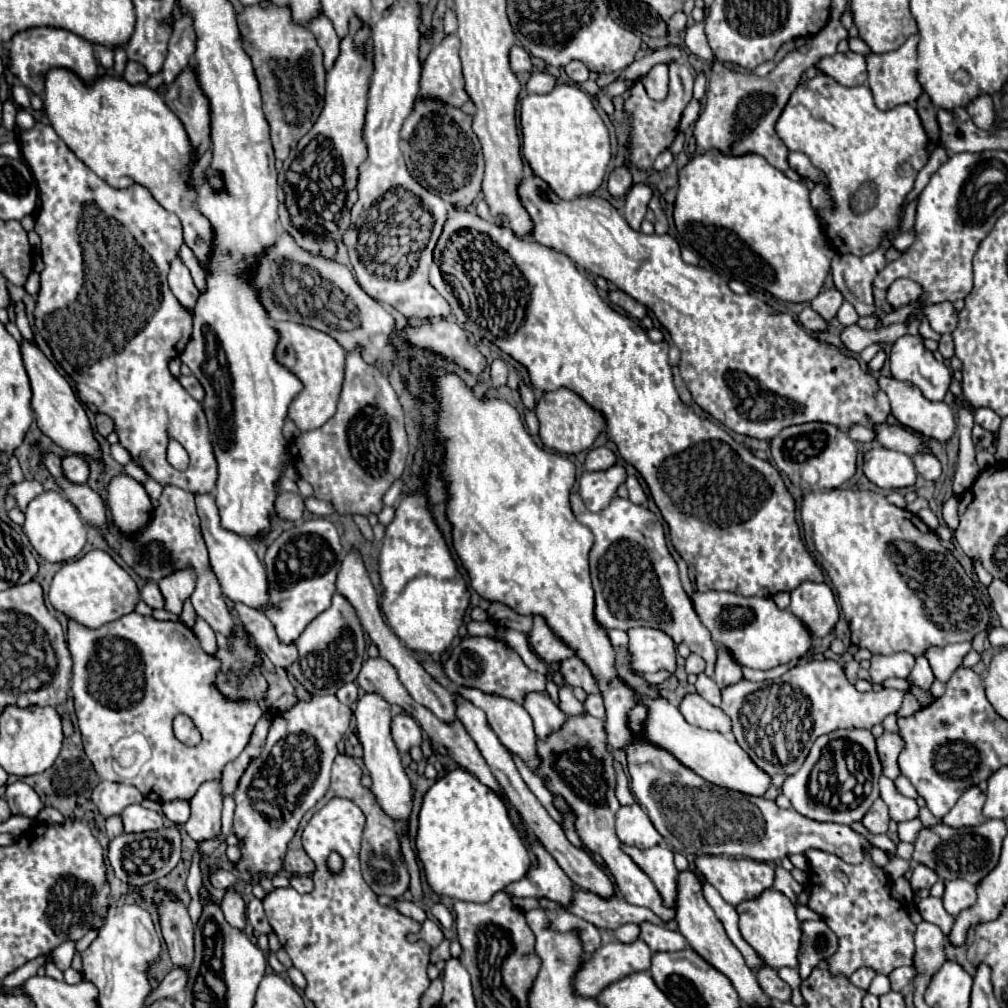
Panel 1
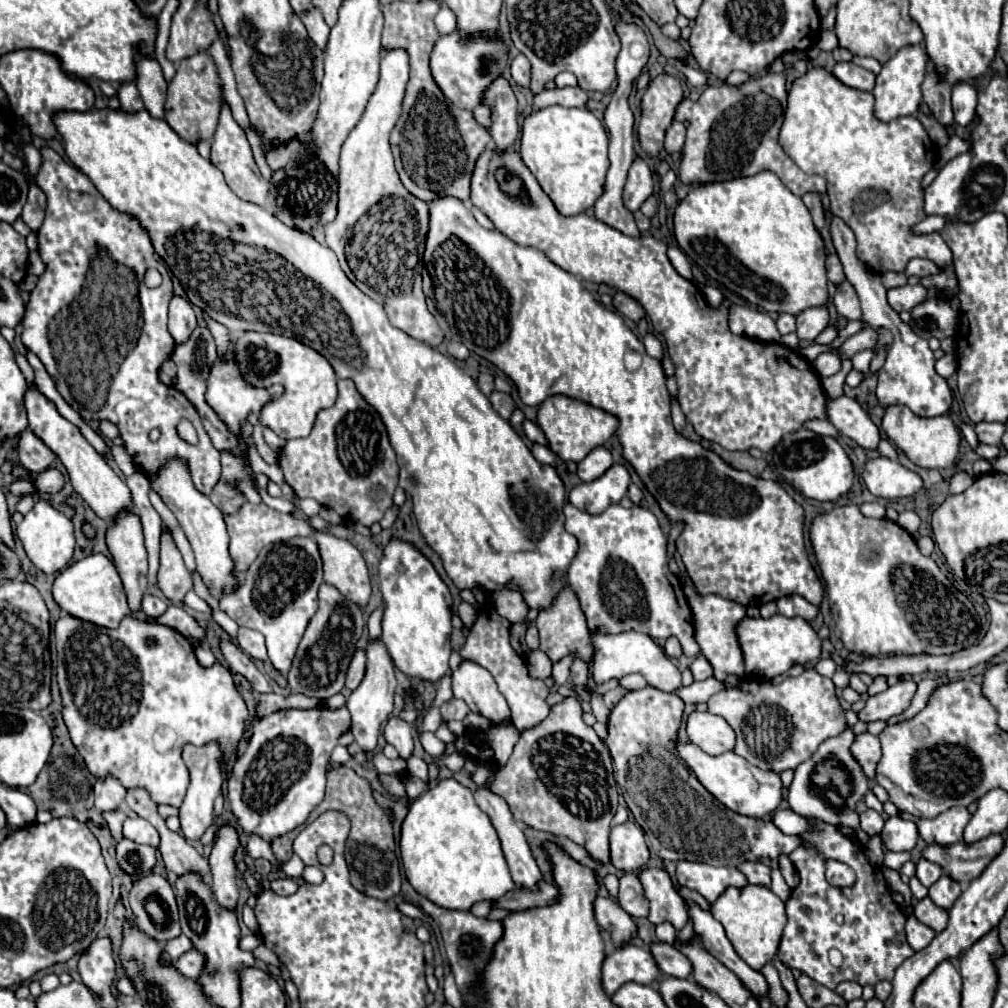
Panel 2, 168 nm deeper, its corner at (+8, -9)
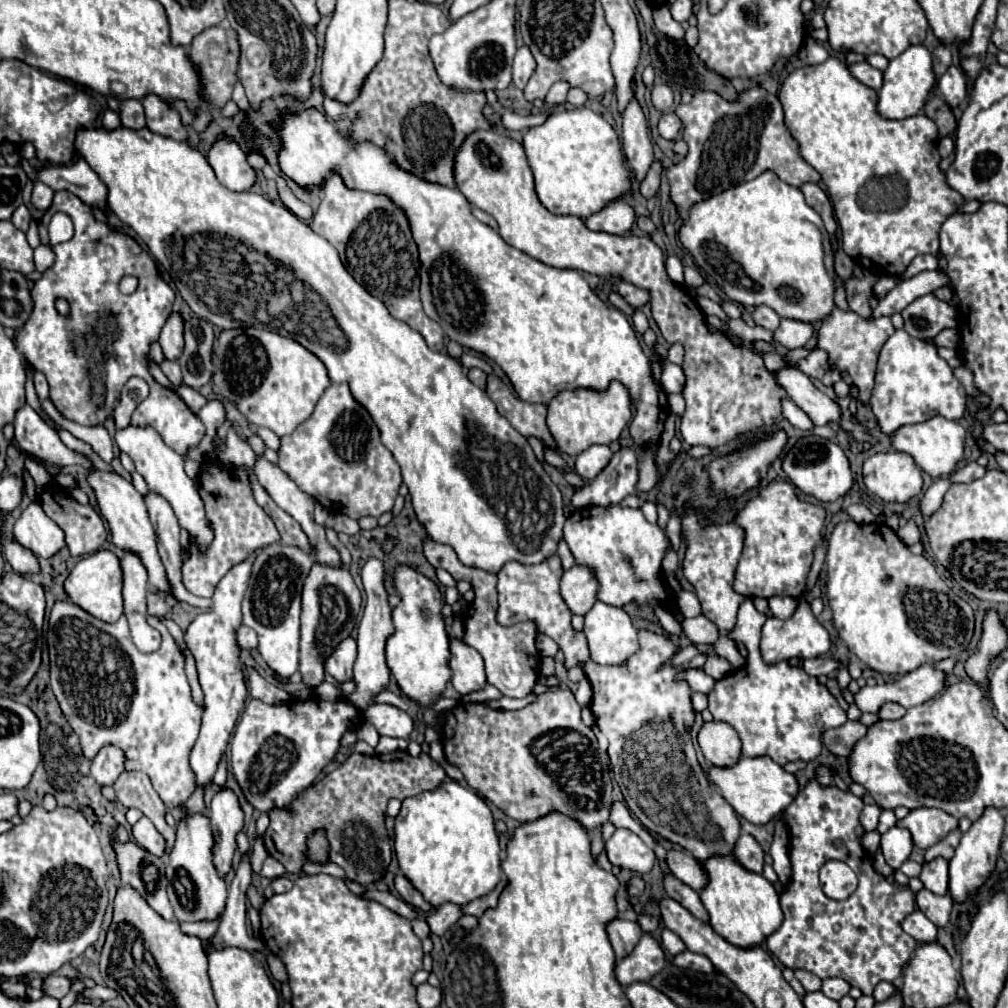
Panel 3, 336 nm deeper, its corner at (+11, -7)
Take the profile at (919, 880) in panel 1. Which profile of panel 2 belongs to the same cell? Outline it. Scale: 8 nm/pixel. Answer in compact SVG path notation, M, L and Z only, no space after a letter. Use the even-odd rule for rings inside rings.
M923 857L919 859L919 863L917 863L917 877L919 877L919 881L925 887L931 887L941 877L941 873L943 873L943 869L937 863L931 863L931 861L923 859Z

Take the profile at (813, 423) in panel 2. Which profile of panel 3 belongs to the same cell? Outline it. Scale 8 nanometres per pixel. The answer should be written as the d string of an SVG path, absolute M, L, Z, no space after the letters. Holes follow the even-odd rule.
M784 401L784 403L782 403L782 411L784 411L784 417L786 417L796 429L810 431L810 429L814 427L814 423L810 421L810 417L806 417L806 413L802 413L802 409L798 409L792 401Z

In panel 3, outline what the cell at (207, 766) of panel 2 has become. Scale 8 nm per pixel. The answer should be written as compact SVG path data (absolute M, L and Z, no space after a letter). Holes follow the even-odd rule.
M254 557L246 559L244 563L232 567L216 587L212 597L212 609L208 613L198 615L190 627L184 631L186 647L192 651L198 667L198 679L204 691L204 715L202 715L202 729L196 745L190 753L190 769L196 777L196 787L206 789L212 783L212 777L218 769L220 759L228 749L228 741L236 719L246 701L246 683L242 675L242 663L238 659L238 643L236 643L236 629L240 627L240 601L246 591L246 583L250 577Z

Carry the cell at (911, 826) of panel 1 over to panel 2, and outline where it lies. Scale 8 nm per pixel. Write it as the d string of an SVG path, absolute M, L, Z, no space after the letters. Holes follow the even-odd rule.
M885 851L885 861L883 867L899 871L903 867L903 863L909 861L909 853L893 853L893 851Z

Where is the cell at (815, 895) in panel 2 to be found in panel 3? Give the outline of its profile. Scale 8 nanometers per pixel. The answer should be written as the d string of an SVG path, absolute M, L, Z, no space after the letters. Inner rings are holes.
M814 779L808 781L804 791L792 801L792 805L784 811L784 821L790 827L790 863L792 863L792 877L784 893L780 895L780 905L784 911L784 923L778 931L774 931L766 939L766 947L784 967L788 969L806 969L818 975L820 979L840 977L848 981L852 987L858 987L864 995L872 995L878 981L896 981L902 975L904 965L912 959L914 949L918 947L916 941L906 935L900 927L906 915L914 911L914 893L908 887L900 887L898 883L890 885L880 873L874 871L870 855L864 851L860 837L864 833L858 815L864 807L864 801L852 793L844 793L838 787L820 787ZM838 859L852 867L858 875L858 889L846 901L832 901L822 893L818 871L820 867L830 861ZM834 927L840 927L834 931Z

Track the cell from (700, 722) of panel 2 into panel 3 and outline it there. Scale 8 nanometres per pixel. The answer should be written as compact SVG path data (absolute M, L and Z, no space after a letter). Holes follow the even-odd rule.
M708 721L698 731L698 745L704 757L716 765L734 765L740 757L740 737L732 725L724 721Z

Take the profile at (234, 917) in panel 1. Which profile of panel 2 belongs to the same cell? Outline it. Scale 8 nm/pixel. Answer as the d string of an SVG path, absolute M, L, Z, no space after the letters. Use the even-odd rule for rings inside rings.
M223 823L217 831L211 855L209 855L209 867L211 867L211 889L217 897L217 901L225 909L237 907L239 887L237 887L237 863L233 861L235 851L239 849L239 833L229 823Z

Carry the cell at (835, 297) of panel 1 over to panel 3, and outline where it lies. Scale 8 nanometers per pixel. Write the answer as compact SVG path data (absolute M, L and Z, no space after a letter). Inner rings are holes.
M782 319L780 327L774 331L774 341L782 343L786 349L796 349L804 347L812 335L814 335L814 325L806 321Z

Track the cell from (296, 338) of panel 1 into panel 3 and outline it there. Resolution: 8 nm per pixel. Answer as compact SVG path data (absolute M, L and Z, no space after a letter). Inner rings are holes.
M244 327L222 331L214 345L214 391L238 405L256 427L268 427L278 437L290 435L310 417L322 393L330 387L326 365L298 341L272 331Z

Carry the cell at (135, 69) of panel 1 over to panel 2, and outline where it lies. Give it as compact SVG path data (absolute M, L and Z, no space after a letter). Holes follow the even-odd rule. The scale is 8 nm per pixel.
M121 83L119 85L119 101L121 101L121 109L125 113L137 113L143 109L143 101L139 97L135 83Z

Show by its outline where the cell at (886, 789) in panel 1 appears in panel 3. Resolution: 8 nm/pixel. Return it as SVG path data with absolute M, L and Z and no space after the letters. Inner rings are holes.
M902 827L888 829L880 841L880 849L886 857L886 863L894 869L898 869L910 857L912 847L914 847L914 843L912 843L910 831L902 829Z

